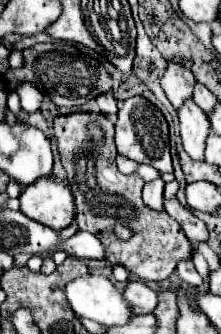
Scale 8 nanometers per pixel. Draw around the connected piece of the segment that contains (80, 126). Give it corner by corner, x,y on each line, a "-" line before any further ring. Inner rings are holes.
74,112
54,118
54,136
58,140
58,152
62,166
68,174
70,190
76,198
76,224
80,230
92,232
104,246
104,260
110,264
122,264
140,280
166,280
176,264
192,254
192,244
184,236
180,224
166,212
154,212
142,202
142,178
138,174
124,176
116,168
116,144
114,124
104,114
-
88,124
98,124
104,130
104,144
94,146
86,138
-
122,224
132,230
132,238
120,240
114,234
114,226

